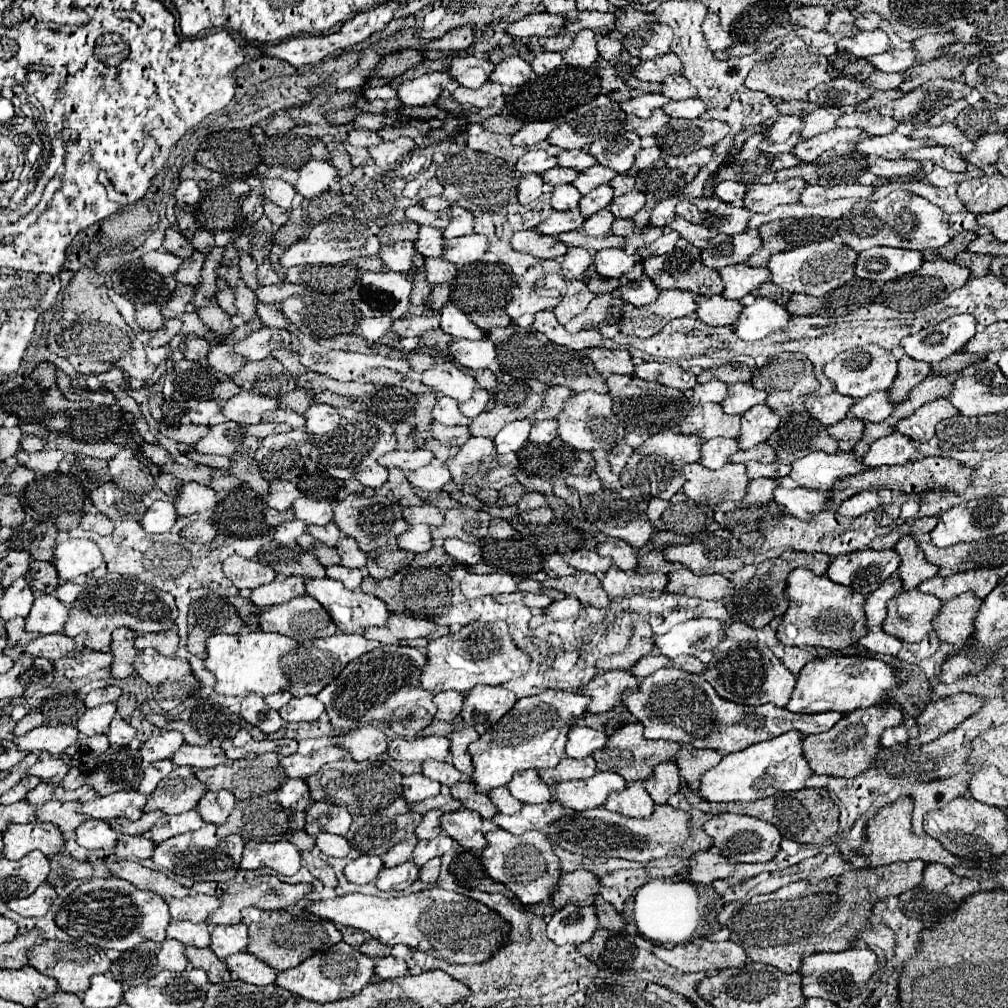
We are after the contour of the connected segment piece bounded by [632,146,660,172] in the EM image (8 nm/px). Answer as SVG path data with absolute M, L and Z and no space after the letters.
M656 146L644 148L644 150L640 150L640 154L636 154L636 162L634 162L632 170L640 172L640 170L648 168L652 162L656 162L658 158L660 158L660 148L656 148Z

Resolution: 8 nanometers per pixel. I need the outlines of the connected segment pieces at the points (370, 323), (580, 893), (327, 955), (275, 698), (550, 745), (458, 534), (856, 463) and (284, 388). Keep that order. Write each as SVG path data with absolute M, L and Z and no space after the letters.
M380 316L380 318L368 318L368 320L364 320L364 330L362 330L362 334L368 334L368 340L372 340L372 342L378 342L382 336L384 336L384 332L388 332L388 328L392 326L392 318L388 318L388 316Z
M576 870L558 878L558 886L552 892L554 906L592 906L592 900L598 896L598 878L586 870Z
M338 942L330 946L326 952L318 952L312 958L304 960L296 968L278 972L276 976L276 986L306 998L306 1000L316 1000L316 1002L332 1002L336 998L344 998L344 994L356 994L360 992L372 978L372 958L360 954L356 948L348 946L346 942Z
M276 692L276 694L270 694L270 696L264 696L264 702L268 702L270 708L280 710L290 698L292 698L292 694L288 694L288 692Z
M546 690L536 696L520 698L514 708L490 726L476 742L468 746L474 770L468 780L476 792L490 792L492 788L506 786L514 772L528 768L554 768L564 756L566 732L574 718L584 714L588 706L586 696L578 696L570 690Z
M452 508L444 512L444 524L432 530L432 540L458 538L462 542L478 542L488 534L490 514L472 508Z
M810 452L804 458L798 458L792 462L790 478L800 488L828 492L836 482L836 478L846 478L846 476L858 474L860 470L862 470L860 458L856 458L852 452L850 454Z
M276 358L246 362L230 380L242 390L264 396L284 396L296 388L294 376Z

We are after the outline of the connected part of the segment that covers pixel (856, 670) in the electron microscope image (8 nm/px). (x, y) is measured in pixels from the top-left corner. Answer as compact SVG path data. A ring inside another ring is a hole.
M828 656L808 662L796 680L792 698L788 702L790 712L816 714L816 712L852 712L856 708L874 706L888 690L898 686L896 670L880 660L854 658L854 656Z

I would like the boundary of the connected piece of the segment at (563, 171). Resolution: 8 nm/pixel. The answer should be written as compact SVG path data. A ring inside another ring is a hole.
M550 168L548 172L542 174L542 180L550 186L558 186L558 184L570 184L576 180L576 170L572 168Z

